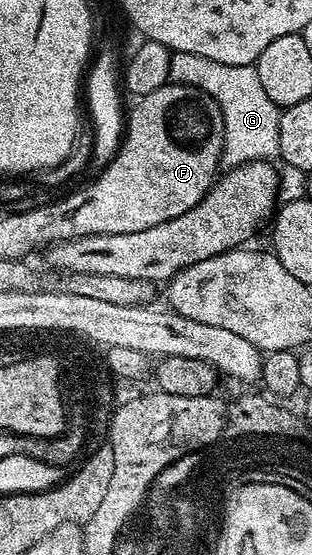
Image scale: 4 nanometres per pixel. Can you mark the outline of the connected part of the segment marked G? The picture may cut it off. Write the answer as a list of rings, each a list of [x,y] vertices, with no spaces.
[[[177,52],[171,58],[170,79],[176,84],[188,84],[200,88],[209,94],[221,106],[223,115],[223,158],[227,168],[236,168],[238,164],[248,164],[254,160],[274,161],[279,156],[279,114],[277,107],[261,87],[261,77],[254,64],[245,66],[225,66],[225,62],[213,62],[213,58],[201,58],[201,54]]]

